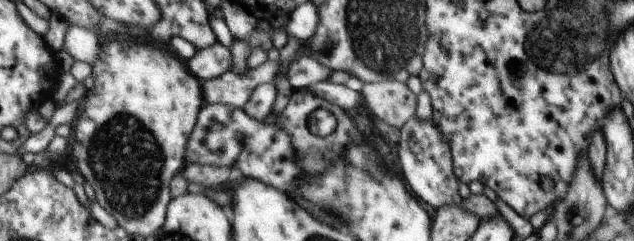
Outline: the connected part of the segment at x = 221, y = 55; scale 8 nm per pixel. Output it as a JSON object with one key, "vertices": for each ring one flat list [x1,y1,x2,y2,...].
{"vertices":[[216,42,209,48,195,50,193,56,186,59,185,64,193,76,201,80,209,80,230,70,231,56,229,56,229,49]]}

